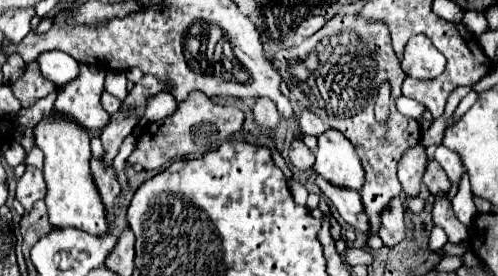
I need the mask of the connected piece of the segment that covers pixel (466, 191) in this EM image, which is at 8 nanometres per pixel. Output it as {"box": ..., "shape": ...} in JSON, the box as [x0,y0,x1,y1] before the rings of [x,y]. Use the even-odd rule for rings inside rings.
{"box":[451,174,478,226],"shape":[[[467,174],[461,176],[461,180],[459,180],[459,192],[451,200],[451,204],[453,204],[453,212],[455,212],[458,220],[464,225],[470,226],[478,212],[473,202],[473,192],[469,188]]]}

